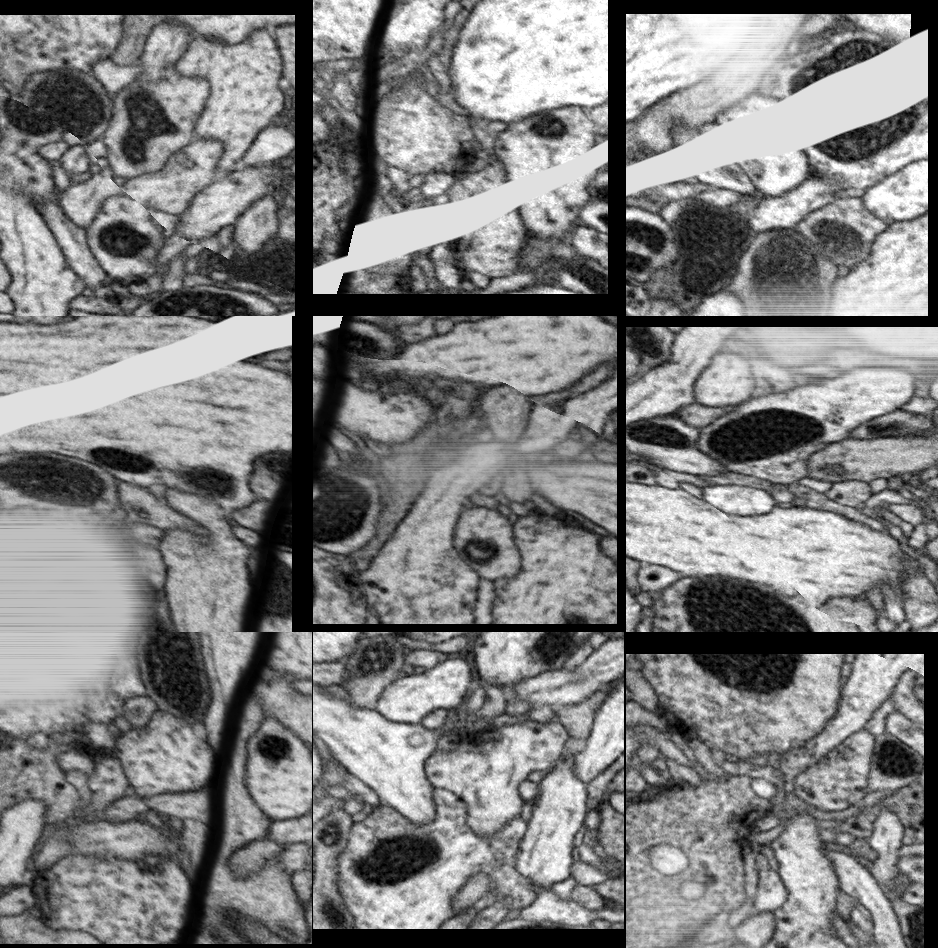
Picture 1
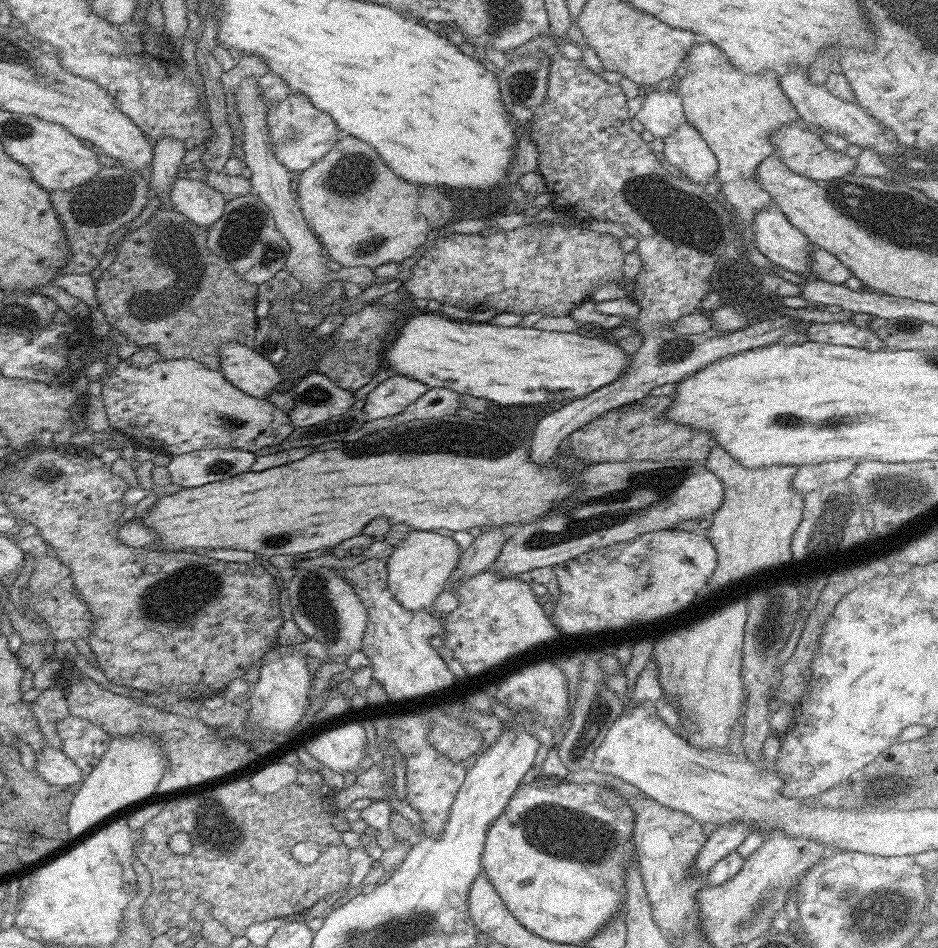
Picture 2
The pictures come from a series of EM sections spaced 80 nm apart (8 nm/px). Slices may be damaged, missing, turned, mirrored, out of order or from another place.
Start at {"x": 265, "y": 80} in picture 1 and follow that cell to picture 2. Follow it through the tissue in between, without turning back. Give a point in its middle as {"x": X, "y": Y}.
{"x": 735, "y": 112}

